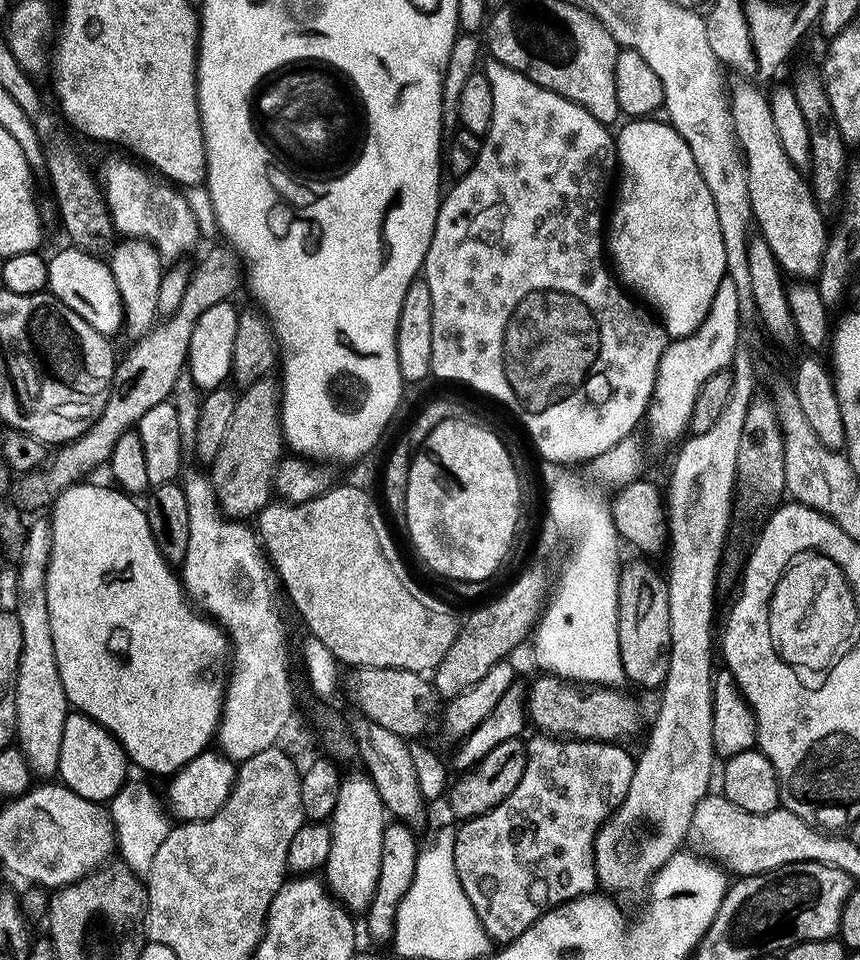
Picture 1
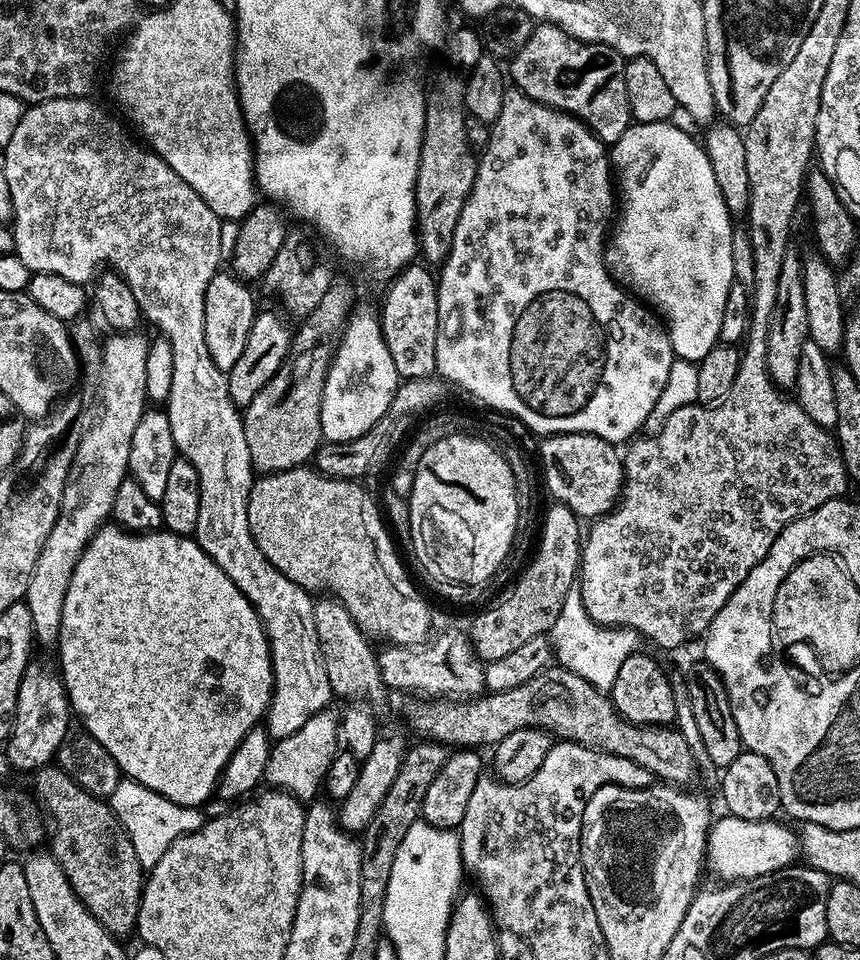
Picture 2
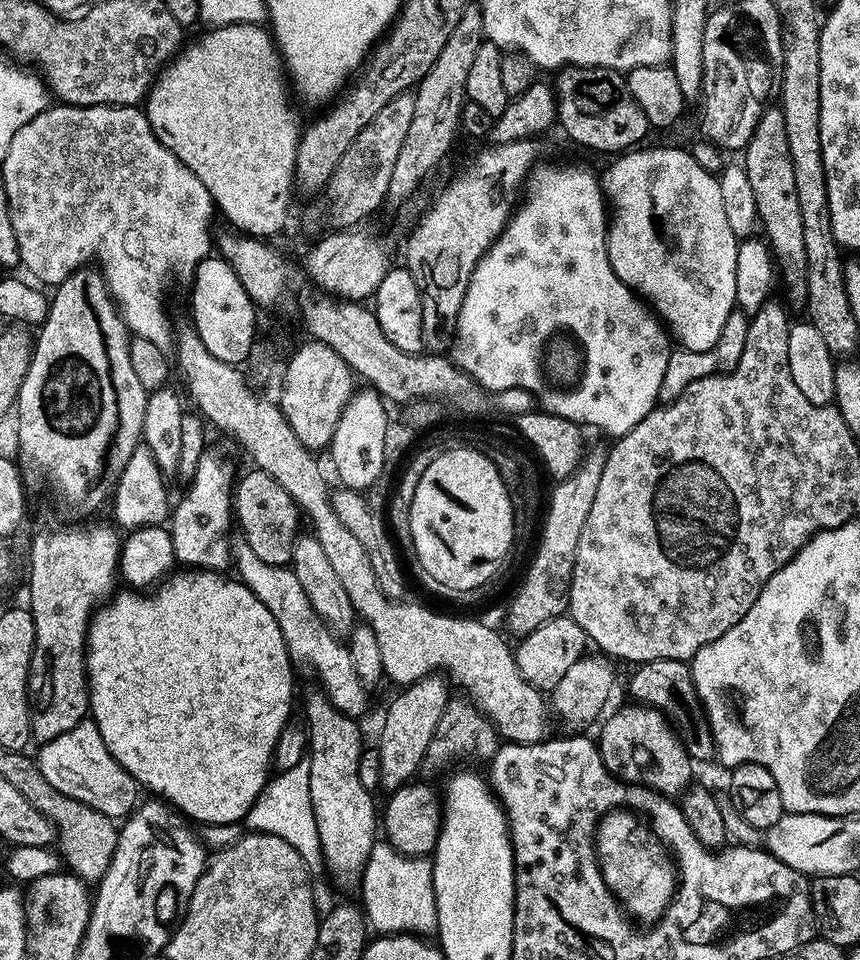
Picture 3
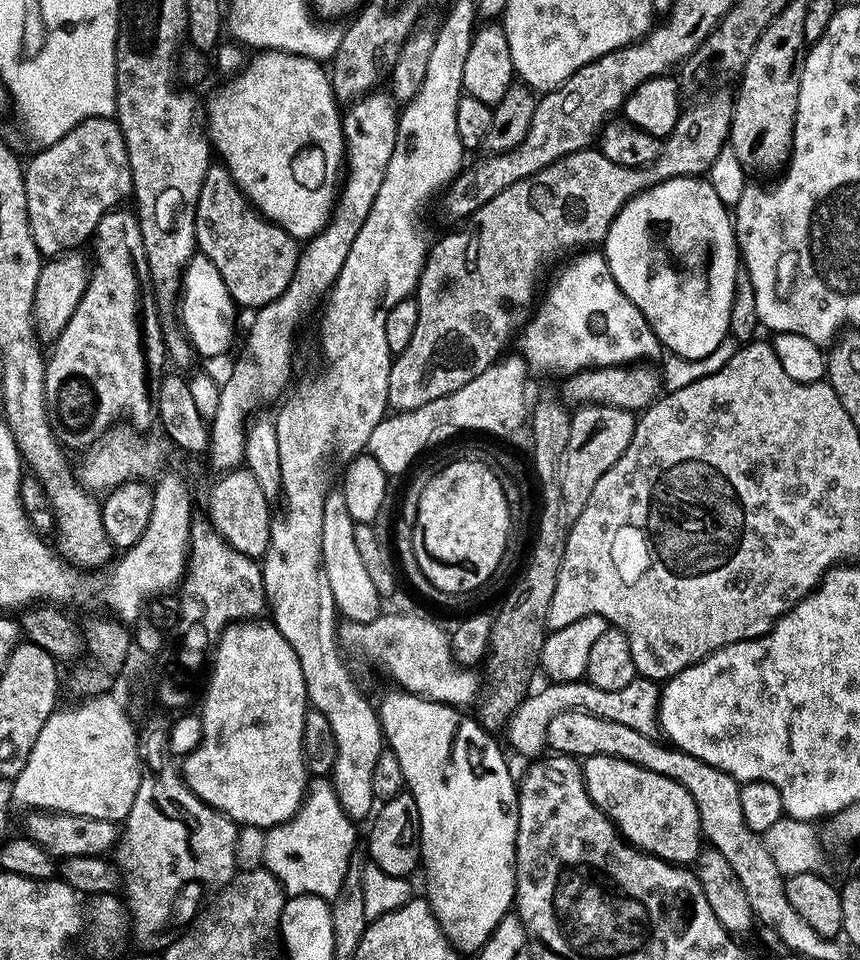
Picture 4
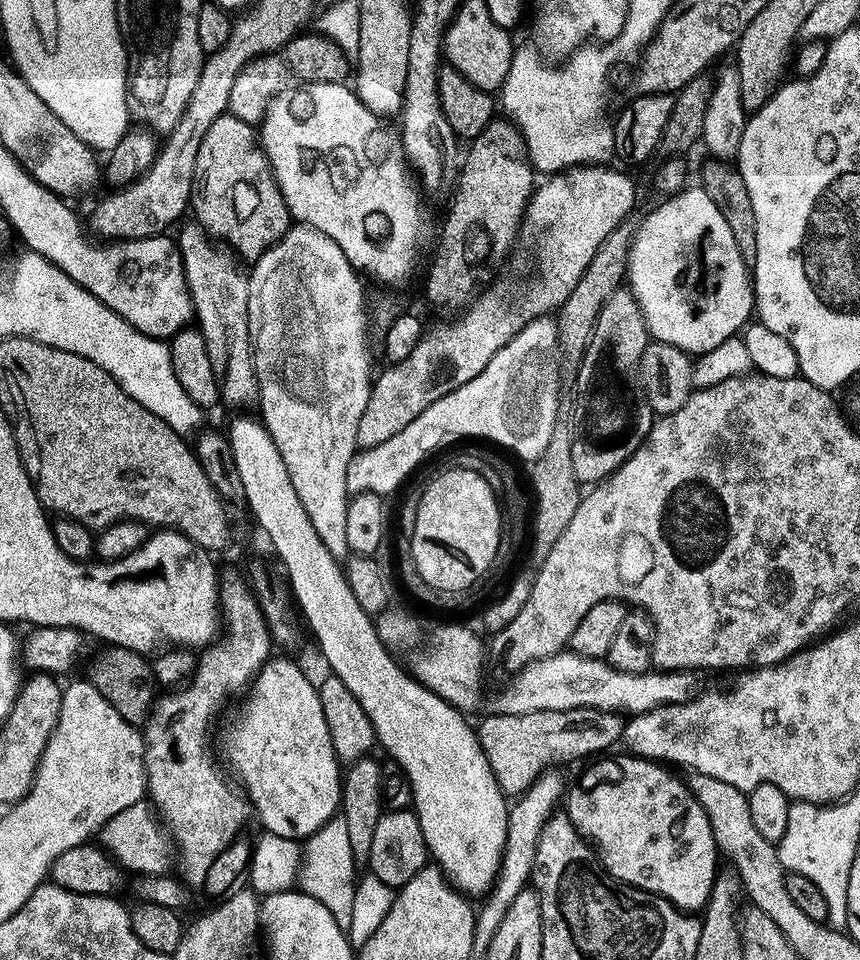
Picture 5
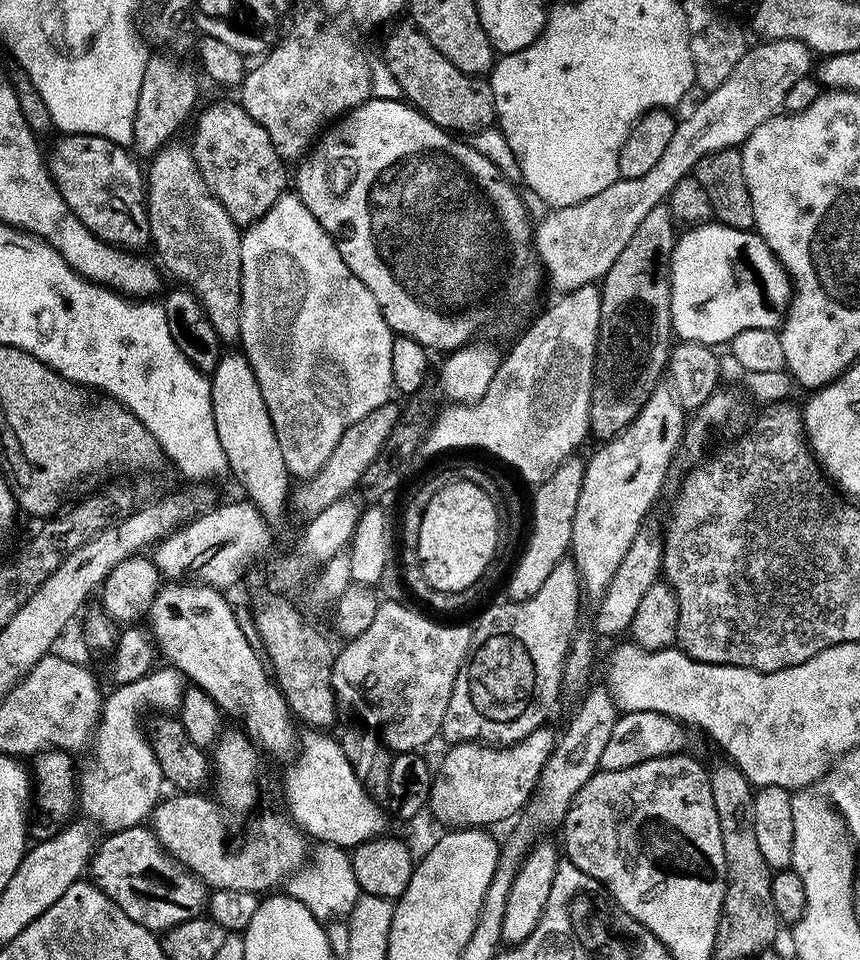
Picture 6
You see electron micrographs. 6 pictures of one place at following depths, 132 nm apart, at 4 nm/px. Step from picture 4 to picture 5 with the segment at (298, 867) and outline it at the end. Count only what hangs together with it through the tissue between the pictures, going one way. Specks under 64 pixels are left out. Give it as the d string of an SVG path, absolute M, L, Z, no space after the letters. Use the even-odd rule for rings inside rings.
M338 814L323 824L315 834L305 839L298 886L308 896L322 902L330 910L330 914L334 915L334 920L338 923L339 928L346 932L351 923L357 876L358 865L353 858L346 820L343 815Z

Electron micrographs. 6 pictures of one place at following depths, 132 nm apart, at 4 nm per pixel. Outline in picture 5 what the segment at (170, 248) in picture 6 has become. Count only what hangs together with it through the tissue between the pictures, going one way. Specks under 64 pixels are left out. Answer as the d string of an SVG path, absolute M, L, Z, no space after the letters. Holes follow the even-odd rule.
M189 222L181 230L178 247L198 329L205 338L214 374L220 382L223 403L255 405L260 394L260 380L256 377L256 354L252 351L252 327L248 317L249 273L240 269L241 261L231 247L217 246L213 237L195 222Z

